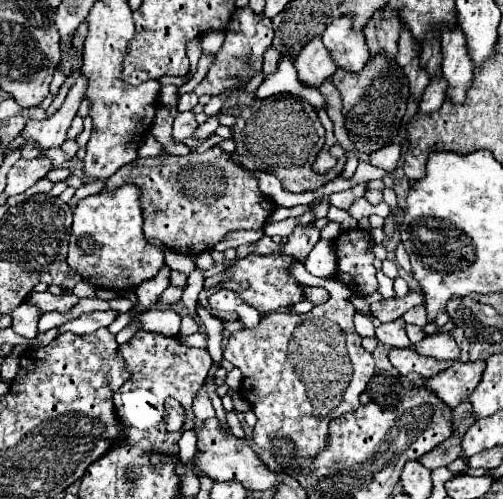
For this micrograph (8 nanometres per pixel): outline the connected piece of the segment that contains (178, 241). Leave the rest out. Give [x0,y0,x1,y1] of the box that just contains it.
[102,147,274,257]

